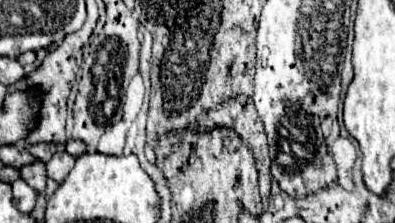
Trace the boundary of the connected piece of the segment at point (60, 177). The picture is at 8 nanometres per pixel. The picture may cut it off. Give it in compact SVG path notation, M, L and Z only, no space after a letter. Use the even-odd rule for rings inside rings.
M64 151L64 153L56 153L56 155L48 161L48 165L46 165L48 177L54 179L56 183L62 183L62 181L68 177L70 169L74 167L74 163L76 163L76 159L74 159L72 155L68 155L66 151Z

